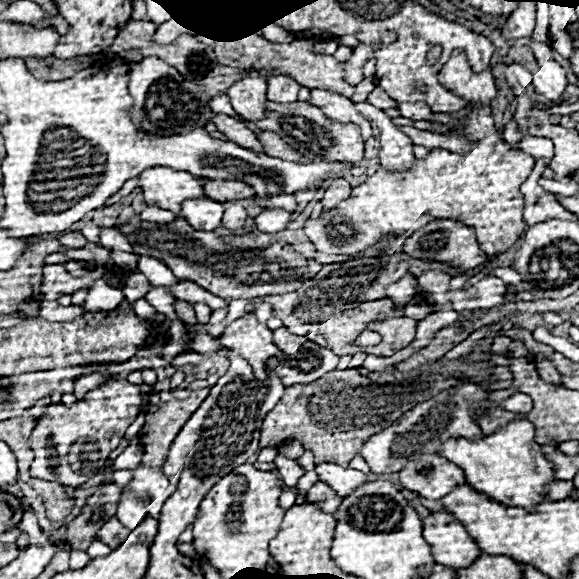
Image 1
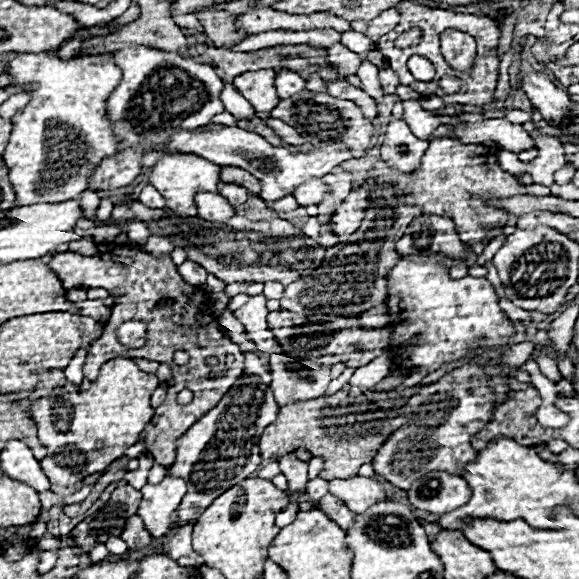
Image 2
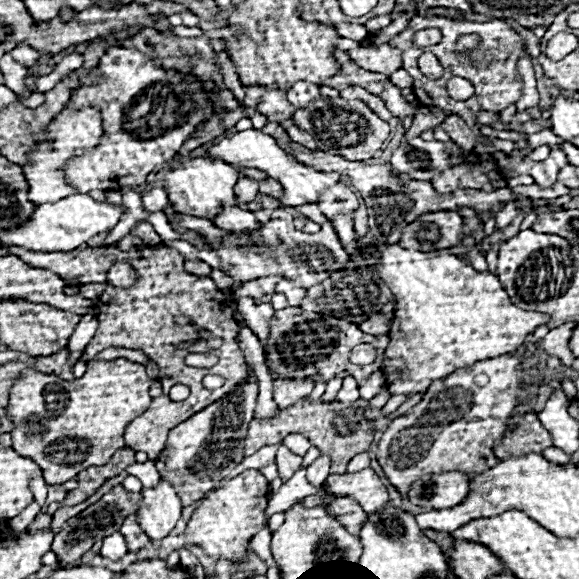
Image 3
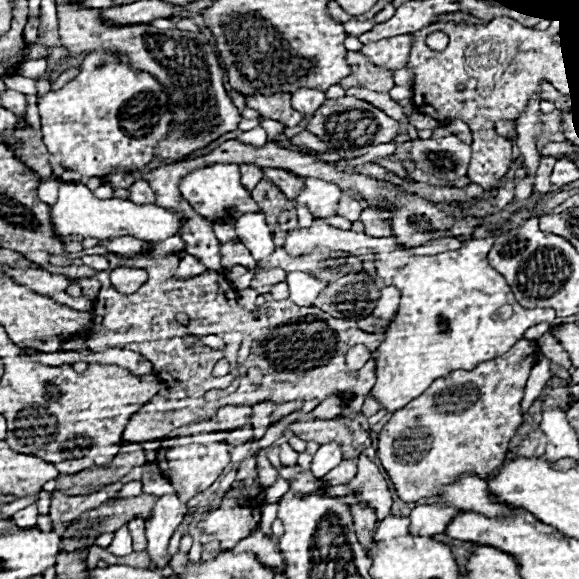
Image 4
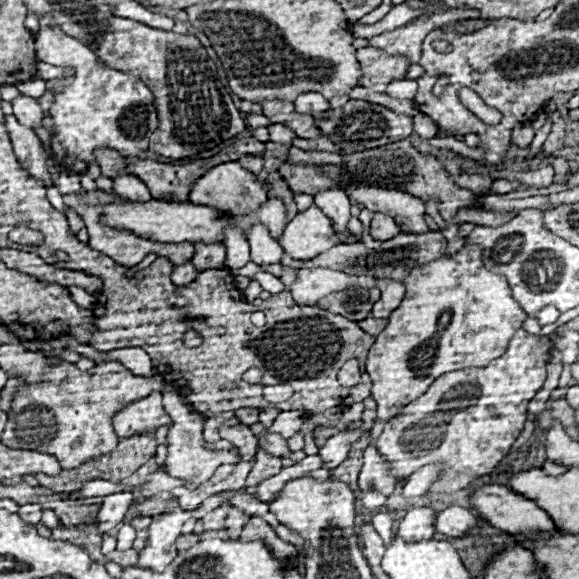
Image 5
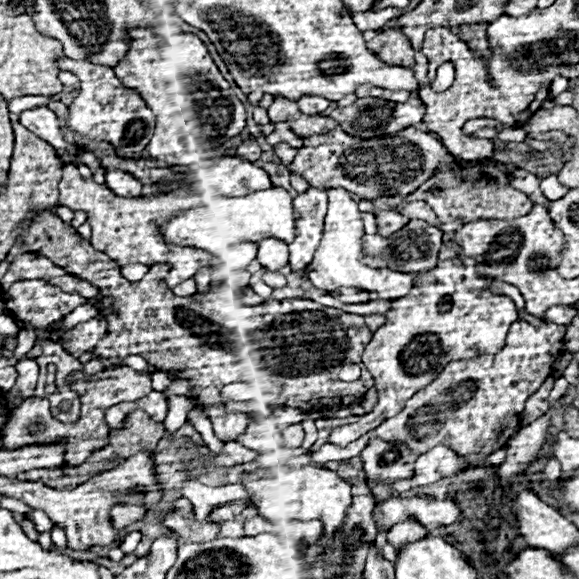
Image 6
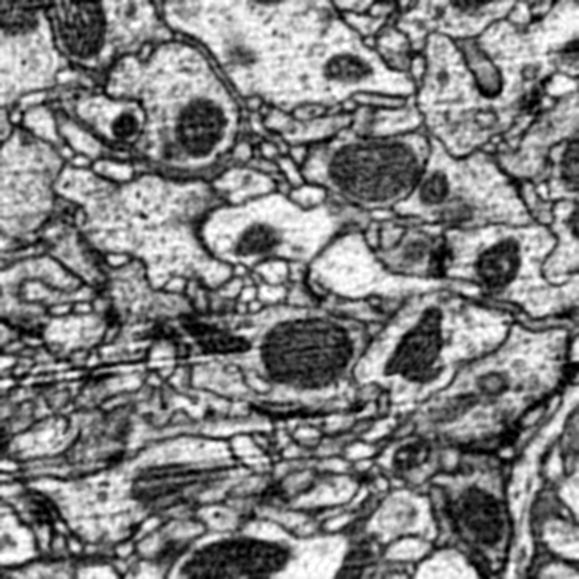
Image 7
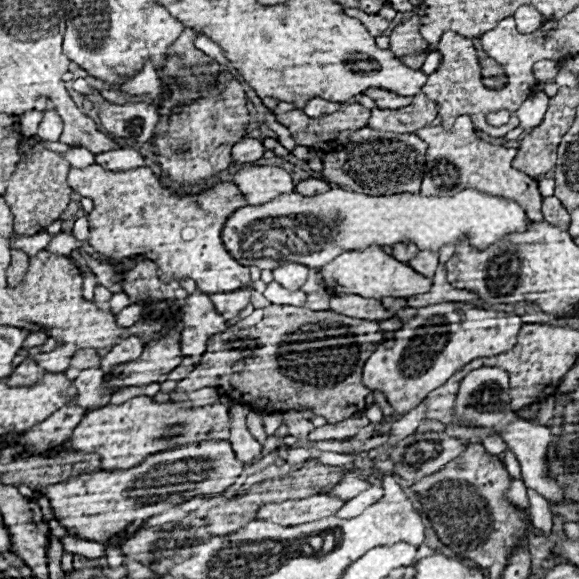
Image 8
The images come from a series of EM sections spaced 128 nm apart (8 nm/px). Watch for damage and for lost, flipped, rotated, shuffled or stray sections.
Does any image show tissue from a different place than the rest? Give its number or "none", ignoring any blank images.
none

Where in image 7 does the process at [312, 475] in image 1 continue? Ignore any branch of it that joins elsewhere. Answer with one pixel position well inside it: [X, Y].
[435, 331]

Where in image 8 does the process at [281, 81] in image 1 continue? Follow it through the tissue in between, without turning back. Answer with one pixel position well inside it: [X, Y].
[317, 107]

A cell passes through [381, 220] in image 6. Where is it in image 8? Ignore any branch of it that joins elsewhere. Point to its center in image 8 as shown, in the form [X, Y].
[404, 251]

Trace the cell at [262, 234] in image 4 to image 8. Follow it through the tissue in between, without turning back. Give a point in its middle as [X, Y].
[291, 275]

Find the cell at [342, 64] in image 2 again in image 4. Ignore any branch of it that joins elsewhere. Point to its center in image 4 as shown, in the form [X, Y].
[393, 53]

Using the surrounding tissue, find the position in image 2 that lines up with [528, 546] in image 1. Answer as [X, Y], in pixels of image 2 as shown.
[528, 559]

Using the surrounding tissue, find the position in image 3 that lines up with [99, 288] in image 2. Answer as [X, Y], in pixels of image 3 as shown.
[92, 284]

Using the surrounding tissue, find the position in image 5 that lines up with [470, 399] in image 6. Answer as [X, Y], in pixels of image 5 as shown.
[471, 405]

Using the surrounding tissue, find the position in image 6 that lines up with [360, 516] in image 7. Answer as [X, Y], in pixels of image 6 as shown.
[351, 511]

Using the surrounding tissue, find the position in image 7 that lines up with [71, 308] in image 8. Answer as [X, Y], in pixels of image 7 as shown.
[63, 309]

